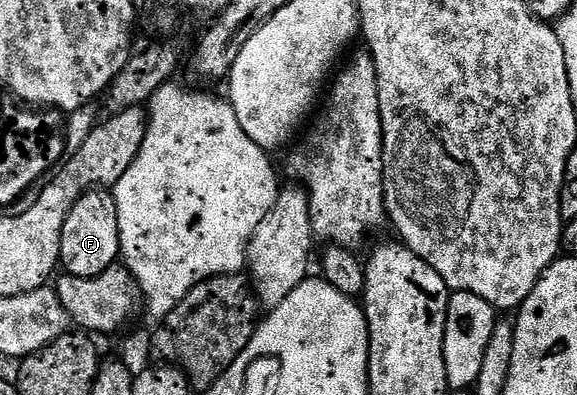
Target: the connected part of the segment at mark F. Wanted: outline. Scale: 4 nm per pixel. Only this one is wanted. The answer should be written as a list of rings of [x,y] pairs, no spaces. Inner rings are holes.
[[[102,188],[87,191],[64,220],[60,240],[61,269],[77,278],[95,278],[120,258],[120,228],[113,193]]]

